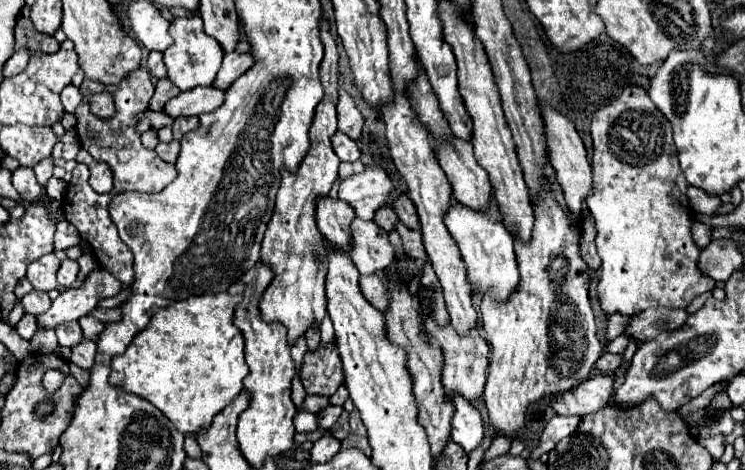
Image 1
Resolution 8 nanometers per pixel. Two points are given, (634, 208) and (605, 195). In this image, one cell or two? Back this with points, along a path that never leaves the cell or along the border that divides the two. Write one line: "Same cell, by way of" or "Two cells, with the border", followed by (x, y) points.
Same cell, by way of (619, 195)

